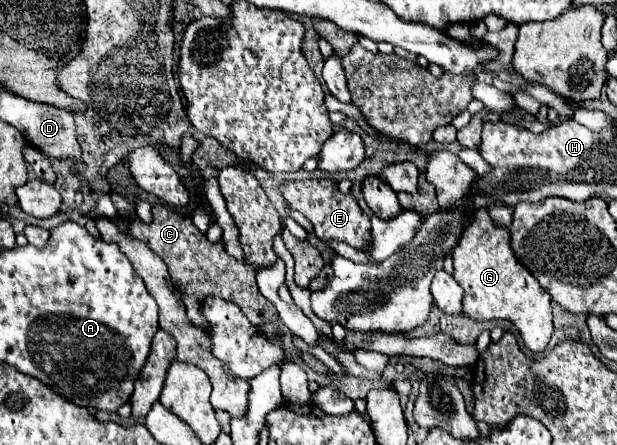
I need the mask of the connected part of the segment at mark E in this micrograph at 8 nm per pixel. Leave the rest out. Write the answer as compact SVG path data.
M308 178L308 180L286 180L280 186L284 200L298 212L302 212L314 226L314 232L320 240L336 240L350 244L356 250L364 250L370 244L370 218L358 206L350 194L340 194L336 180L332 178Z

